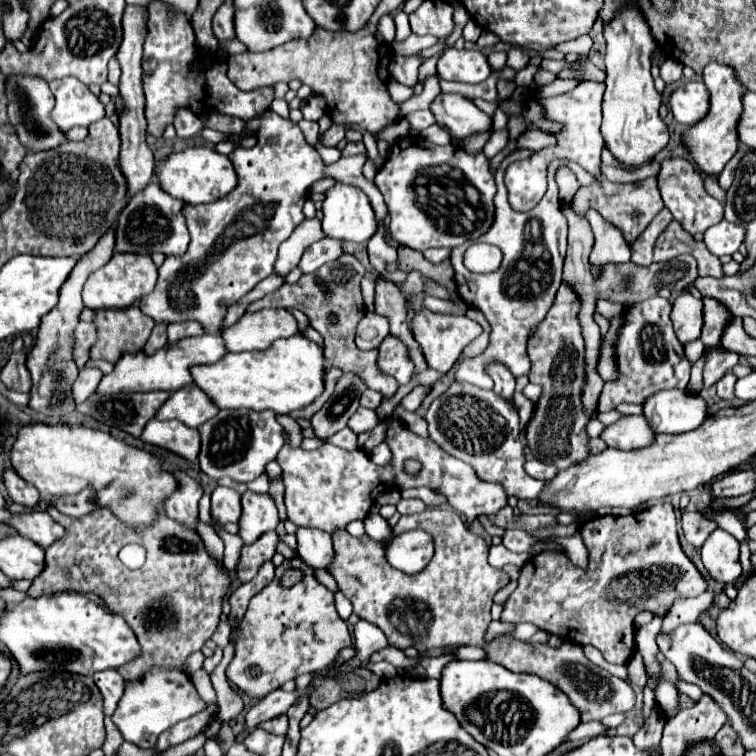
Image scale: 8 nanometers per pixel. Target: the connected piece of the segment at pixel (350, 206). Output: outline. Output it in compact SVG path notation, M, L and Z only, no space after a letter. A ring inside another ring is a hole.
M335 184L323 200L323 232L331 238L365 242L377 230L375 214L363 190L349 184Z

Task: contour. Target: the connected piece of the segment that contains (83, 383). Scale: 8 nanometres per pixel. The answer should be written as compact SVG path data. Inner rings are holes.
M89 366L81 368L79 378L77 378L77 382L73 384L75 402L79 404L79 402L83 402L85 398L89 398L89 394L93 394L93 392L97 390L101 378L103 378L103 372L101 372L99 368L89 368Z

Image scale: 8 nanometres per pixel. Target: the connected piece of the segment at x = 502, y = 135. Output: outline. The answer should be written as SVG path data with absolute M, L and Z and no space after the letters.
M495 130L491 140L485 144L483 154L487 154L487 158L493 158L497 152L501 152L507 146L507 130Z

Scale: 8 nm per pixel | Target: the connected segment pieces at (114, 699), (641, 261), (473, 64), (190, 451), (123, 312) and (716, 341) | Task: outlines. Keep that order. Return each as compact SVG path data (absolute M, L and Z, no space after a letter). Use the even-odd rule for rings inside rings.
M103 670L95 674L95 684L105 698L105 714L111 716L125 692L125 680L117 670Z
M661 210L651 224L645 228L645 232L637 238L637 242L631 244L631 262L637 266L649 266L653 262L653 246L657 236L667 228L667 224L673 220L669 210Z
M449 48L437 60L437 74L443 80L479 84L491 74L491 68L479 50Z
M151 420L145 426L141 440L165 448L169 452L175 452L189 462L195 462L199 456L199 432L183 426L183 422L179 420L167 420L167 422Z
M137 306L126 309L102 309L95 316L97 342L91 348L91 360L117 362L123 352L141 350L155 326L153 318Z
M703 298L703 318L705 326L701 332L701 342L705 346L721 346L725 326L729 326L733 314L721 302L713 298Z

